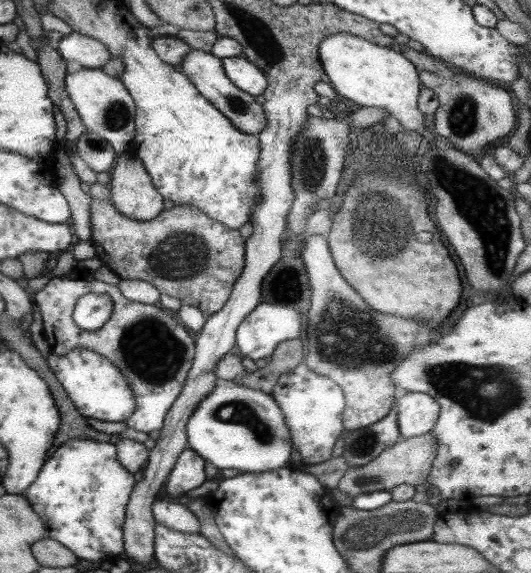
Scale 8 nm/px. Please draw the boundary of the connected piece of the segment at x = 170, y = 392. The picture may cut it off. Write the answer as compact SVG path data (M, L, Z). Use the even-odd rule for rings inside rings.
M91 275L85 278L52 277L35 293L32 302L41 312L42 333L49 343L50 352L65 356L73 348L87 348L111 360L111 364L119 368L135 400L133 412L125 422L126 428L154 435L179 395L194 357L193 338L183 325L177 324L168 310L127 300L117 285L96 280ZM89 292L107 294L113 302L111 316L102 330L81 331L71 319L76 300Z

